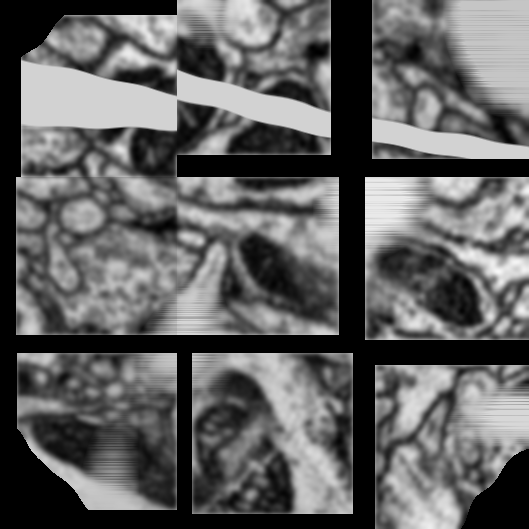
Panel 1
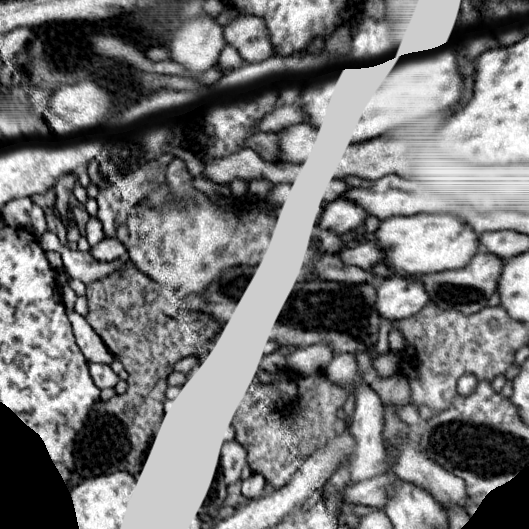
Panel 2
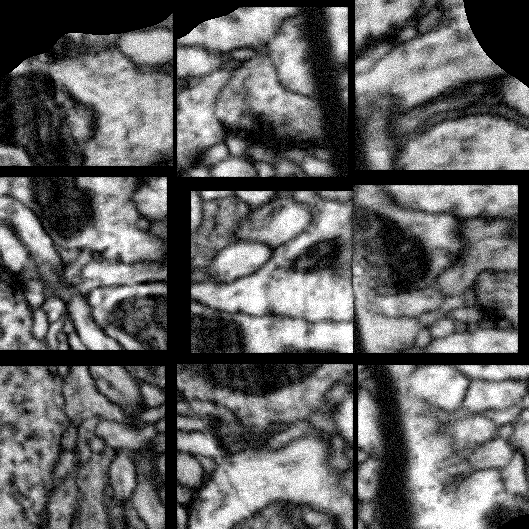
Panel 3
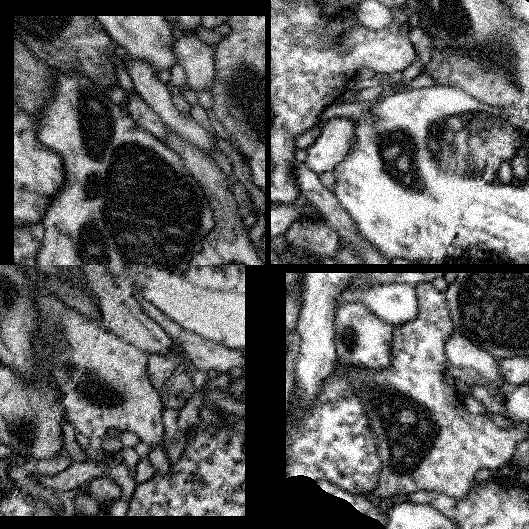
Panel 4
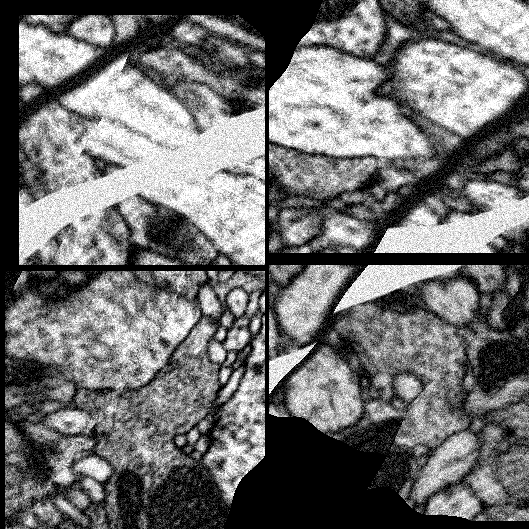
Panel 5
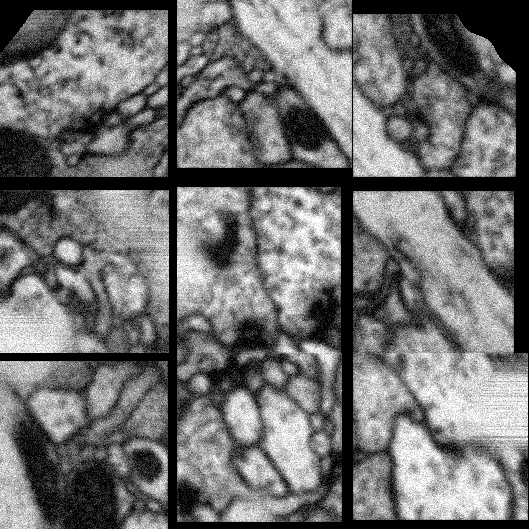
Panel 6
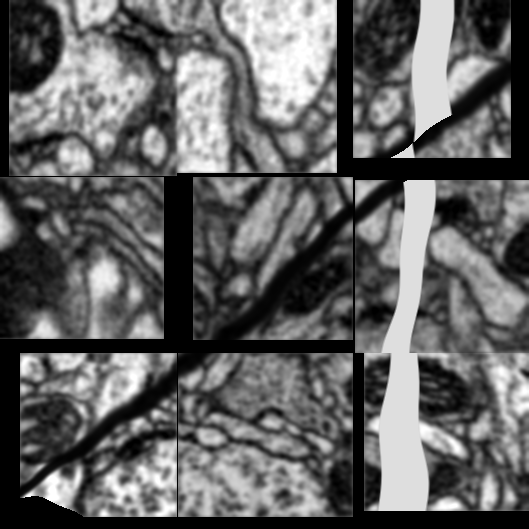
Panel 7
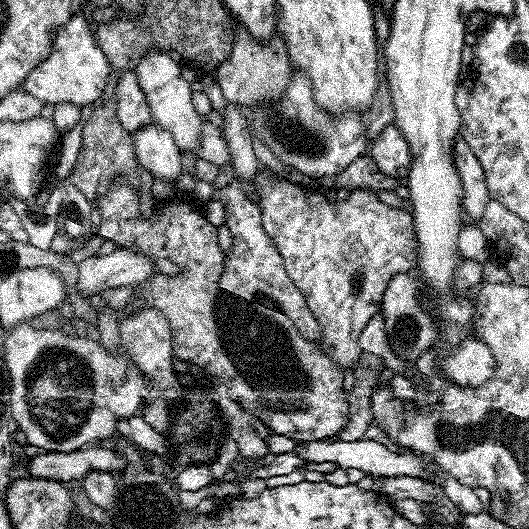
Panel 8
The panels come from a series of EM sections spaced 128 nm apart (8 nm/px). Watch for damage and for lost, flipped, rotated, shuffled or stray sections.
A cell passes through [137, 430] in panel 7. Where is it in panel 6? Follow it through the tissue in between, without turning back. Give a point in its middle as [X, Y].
[213, 15]

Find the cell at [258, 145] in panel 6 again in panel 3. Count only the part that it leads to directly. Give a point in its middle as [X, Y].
[239, 259]

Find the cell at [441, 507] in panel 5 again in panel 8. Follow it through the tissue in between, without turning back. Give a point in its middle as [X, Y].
[24, 294]

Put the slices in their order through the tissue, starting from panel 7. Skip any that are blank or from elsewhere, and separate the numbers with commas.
7, 2, 5, 6, 8, 3, 1, 4

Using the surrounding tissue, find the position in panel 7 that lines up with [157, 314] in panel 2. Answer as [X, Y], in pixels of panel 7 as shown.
[267, 364]

